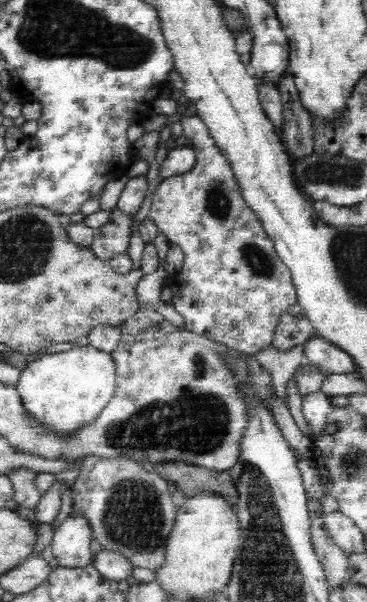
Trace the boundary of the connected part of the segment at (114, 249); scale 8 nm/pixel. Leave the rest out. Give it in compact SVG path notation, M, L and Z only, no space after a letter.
M113 209L109 211L108 221L96 231L94 230L93 240L90 250L101 260L110 261L115 255L127 252L131 236L133 218L123 215L123 213Z

